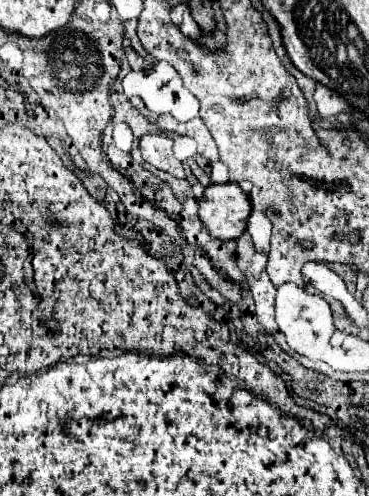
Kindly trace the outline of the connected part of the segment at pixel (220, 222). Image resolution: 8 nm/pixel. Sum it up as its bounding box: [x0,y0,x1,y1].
[199,184,251,240]

